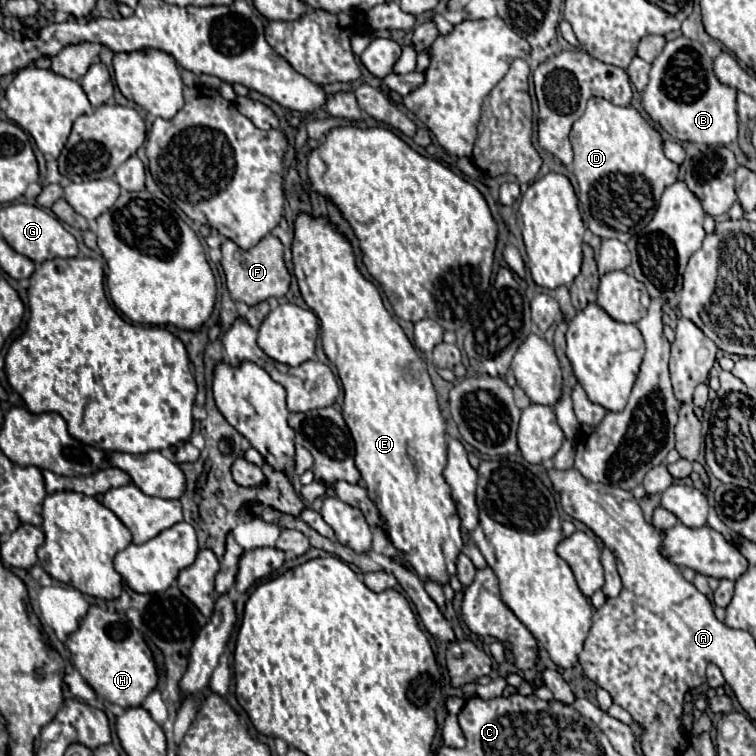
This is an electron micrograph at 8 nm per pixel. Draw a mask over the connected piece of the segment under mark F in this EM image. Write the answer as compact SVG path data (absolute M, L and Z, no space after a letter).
M268 234L253 247L253 250L247 250L247 252L241 250L235 242L225 240L221 246L221 252L223 252L221 266L225 270L227 288L235 302L245 302L247 306L255 306L271 296L281 298L287 294L291 284L291 274L287 272L284 262L284 246L277 237Z

